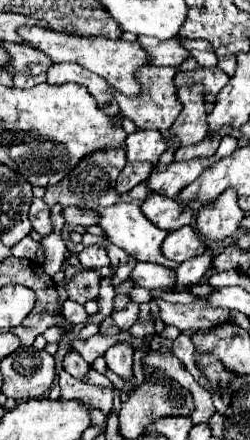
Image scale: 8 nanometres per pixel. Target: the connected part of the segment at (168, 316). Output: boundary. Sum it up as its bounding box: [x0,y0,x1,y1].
[159,299,229,331]

